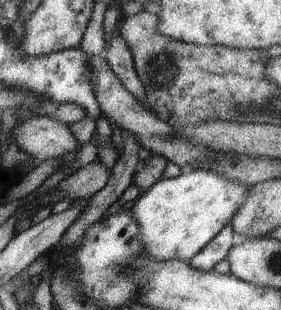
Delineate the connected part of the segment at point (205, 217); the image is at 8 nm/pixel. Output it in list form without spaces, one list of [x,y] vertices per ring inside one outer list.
[[[205,169],[183,170],[172,179],[161,179],[150,189],[142,191],[131,211],[141,229],[141,243],[147,257],[168,261],[189,261],[237,215],[243,207],[251,185],[227,179]]]

